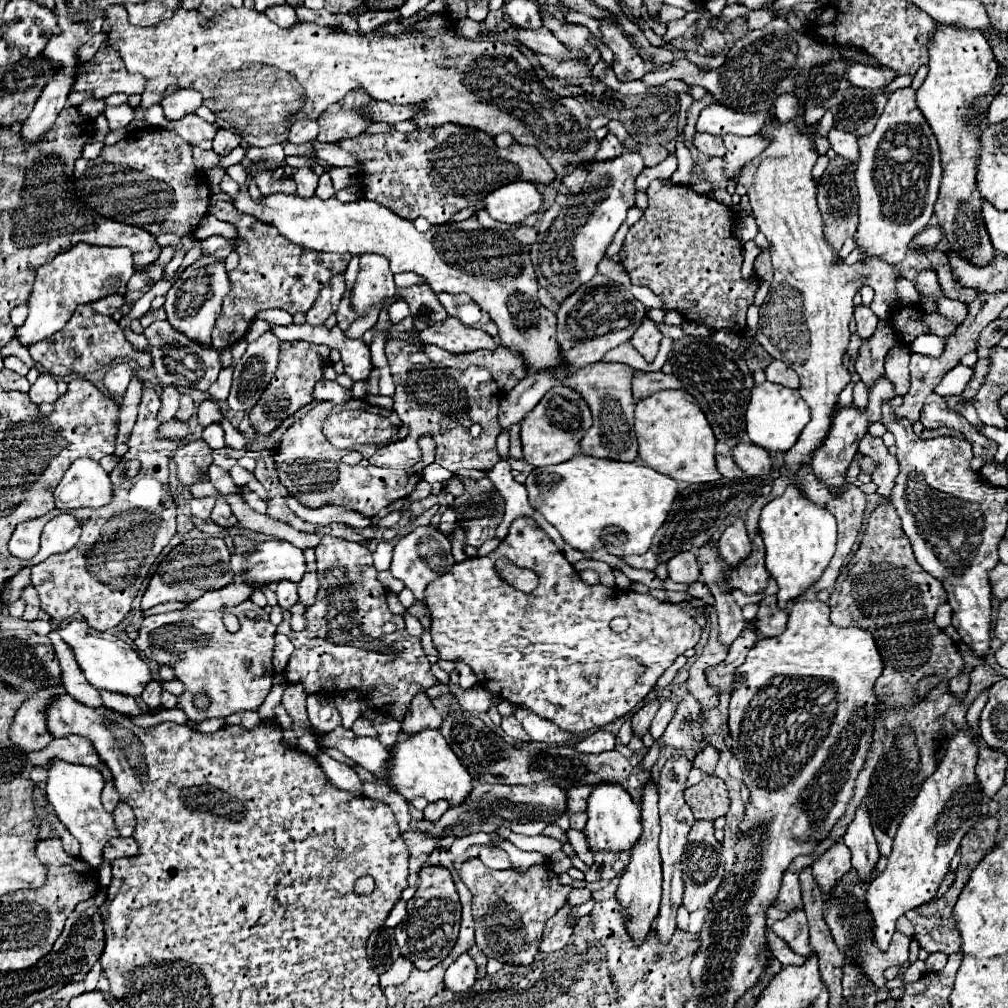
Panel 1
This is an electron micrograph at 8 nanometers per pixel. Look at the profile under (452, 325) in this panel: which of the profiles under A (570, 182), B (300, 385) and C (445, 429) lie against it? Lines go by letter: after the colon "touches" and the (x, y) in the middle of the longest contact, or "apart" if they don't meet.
A: apart
B: apart
C: touches (419, 341)

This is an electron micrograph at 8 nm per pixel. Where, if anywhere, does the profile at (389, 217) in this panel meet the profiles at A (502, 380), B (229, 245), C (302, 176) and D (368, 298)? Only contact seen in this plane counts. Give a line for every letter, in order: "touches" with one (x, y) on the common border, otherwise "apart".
A: touches (515, 351)
B: touches (311, 248)
C: touches (303, 196)
D: touches (383, 257)

